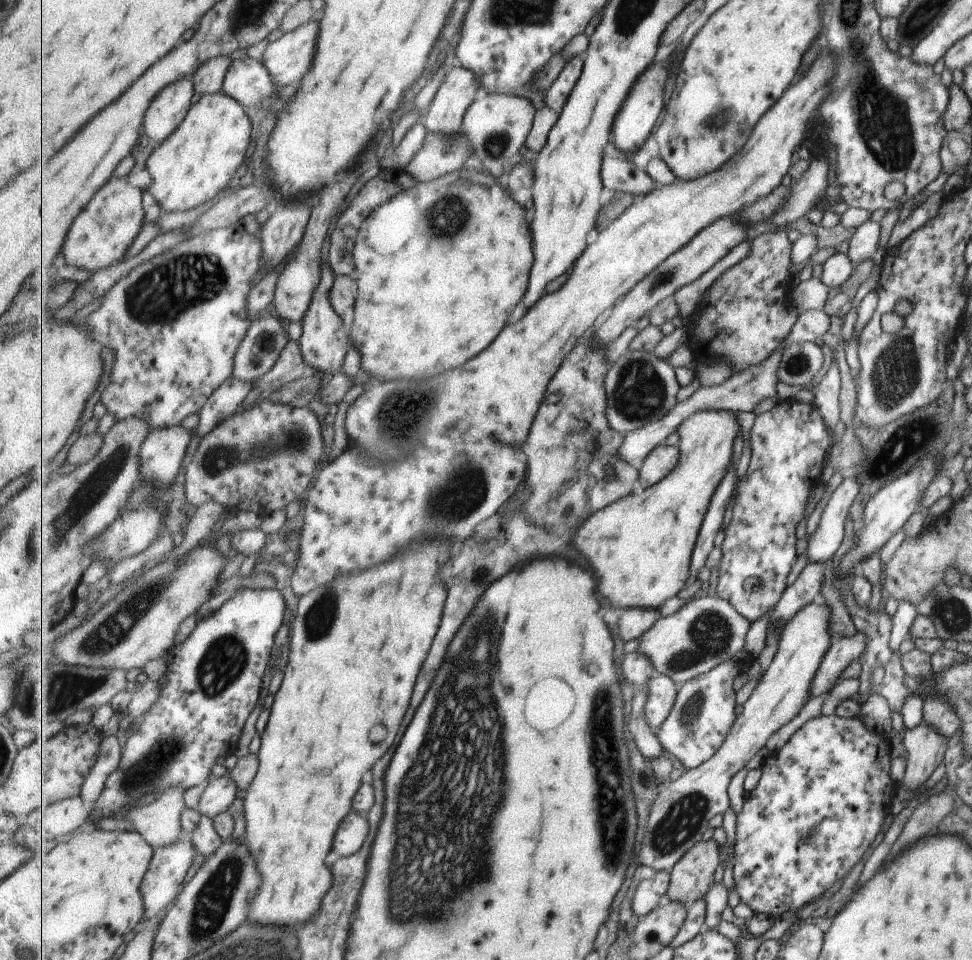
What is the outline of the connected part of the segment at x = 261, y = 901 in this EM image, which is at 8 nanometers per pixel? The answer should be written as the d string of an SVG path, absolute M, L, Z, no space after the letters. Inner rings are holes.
M434 540L428 544L422 542L420 548L416 548L416 550L412 548L412 552L408 550L408 556L400 556L400 560L396 560L396 564L386 564L386 568L370 568L370 570L364 570L362 574L354 574L354 576L352 574L338 576L332 581L332 584L327 583L328 588L320 586L299 600L297 616L291 625L289 638L291 651L284 671L283 684L280 692L275 695L271 719L266 732L262 735L262 745L259 752L261 769L245 800L247 830L244 837L252 848L258 864L262 866L264 876L266 876L264 878L266 884L260 890L258 898L254 900L254 908L252 908L252 916L250 916L252 922L298 924L298 922L308 922L312 918L312 914L320 912L320 904L334 884L334 874L332 874L332 868L326 864L326 858L332 852L338 828L344 822L344 818L352 812L352 802L354 802L358 790L362 788L362 778L368 772L368 768L372 770L374 764L378 764L380 758L384 758L388 754L388 750L394 746L394 742L402 730L404 716L410 708L416 680L418 680L418 676L430 656L432 644L434 644L436 634L442 626L442 618L444 618L444 610L446 610L446 602L448 602L448 588L440 580L440 570L453 559L457 542L458 540ZM382 726L386 726L386 730L388 730L388 740L386 740L386 744L376 744L376 742L372 742L372 732L374 732L374 728L382 728Z

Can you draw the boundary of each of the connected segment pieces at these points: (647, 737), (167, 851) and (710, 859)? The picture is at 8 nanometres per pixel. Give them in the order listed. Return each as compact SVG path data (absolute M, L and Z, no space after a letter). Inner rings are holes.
M638 691L633 700L631 716L629 719L629 732L632 740L636 740L638 748L645 757L654 760L665 750L658 732L652 728L647 717L647 704L650 695Z
M183 832L182 839L174 844L159 848L155 851L155 860L152 863L150 871L147 872L147 878L143 882L143 895L147 904L144 922L160 918L160 914L168 913L166 908L170 906L170 902L174 902L174 898L178 896L178 886L186 880L194 858L196 858L197 846L193 841L193 836L190 833Z
M715 839L699 842L672 870L672 886L668 896L676 902L684 903L689 908L700 899L706 899L716 883L716 872L722 864L722 850Z

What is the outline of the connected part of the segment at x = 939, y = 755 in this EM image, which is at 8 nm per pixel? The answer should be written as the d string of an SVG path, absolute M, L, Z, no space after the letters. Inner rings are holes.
M924 723L906 729L903 743L907 750L907 765L902 784L918 790L926 779L943 762L948 748L947 736Z

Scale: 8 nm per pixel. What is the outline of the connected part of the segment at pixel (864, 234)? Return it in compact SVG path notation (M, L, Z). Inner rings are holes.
M865 220L849 239L847 255L855 268L865 260L874 260L881 264L887 250L879 247L880 225L875 220Z

